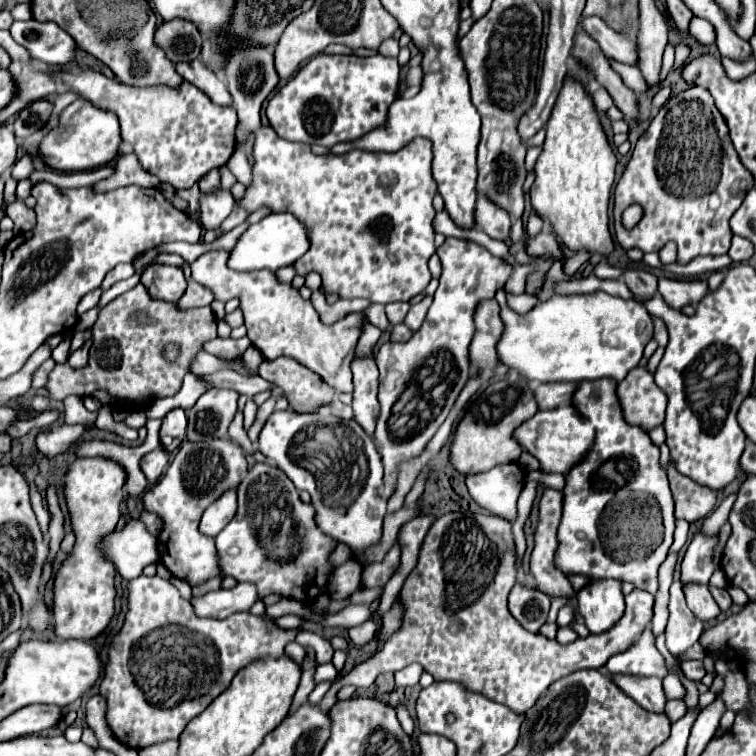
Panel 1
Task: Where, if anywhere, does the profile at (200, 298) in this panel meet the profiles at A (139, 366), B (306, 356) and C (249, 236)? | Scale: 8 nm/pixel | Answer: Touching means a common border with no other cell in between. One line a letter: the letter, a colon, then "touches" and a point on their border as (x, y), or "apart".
A: touches (191, 307)
B: touches (205, 287)
C: apart

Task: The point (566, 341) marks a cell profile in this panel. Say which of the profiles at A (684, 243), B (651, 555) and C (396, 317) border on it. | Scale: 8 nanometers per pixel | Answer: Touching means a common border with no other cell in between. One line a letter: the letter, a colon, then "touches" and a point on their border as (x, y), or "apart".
A: apart
B: touches (598, 379)
C: apart

